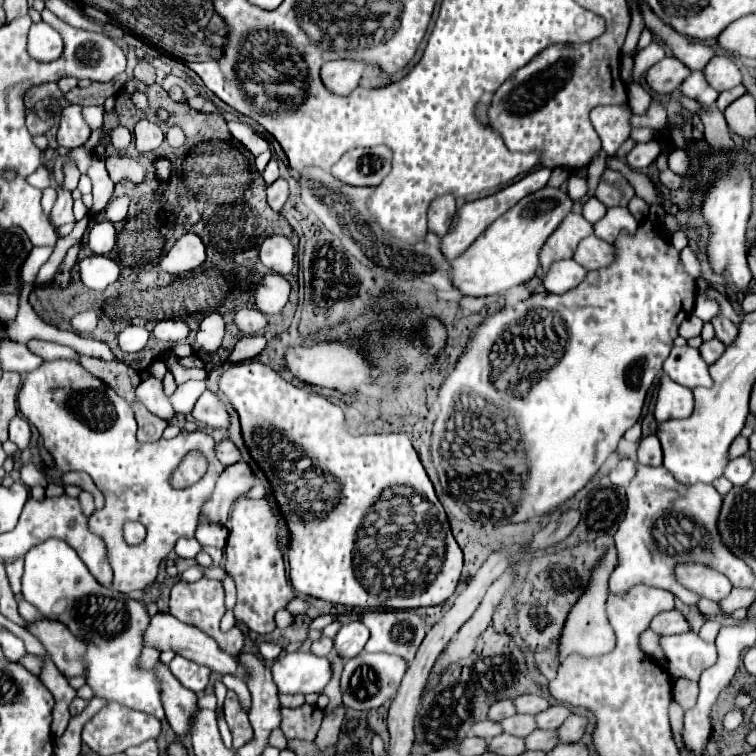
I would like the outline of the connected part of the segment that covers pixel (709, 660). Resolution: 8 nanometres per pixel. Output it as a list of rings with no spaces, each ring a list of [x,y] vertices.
[[[698,633],[662,637],[660,645],[670,663],[670,675],[676,679],[698,681],[700,673],[716,663],[716,645],[706,643]]]

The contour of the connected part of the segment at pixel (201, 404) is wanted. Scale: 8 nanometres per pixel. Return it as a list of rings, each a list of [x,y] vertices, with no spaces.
[[[210,391],[200,395],[190,415],[194,417],[194,421],[200,421],[208,427],[228,427],[228,407],[218,395]]]

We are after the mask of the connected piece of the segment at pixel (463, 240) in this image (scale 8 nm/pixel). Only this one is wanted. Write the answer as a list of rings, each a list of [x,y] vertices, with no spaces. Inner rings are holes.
[[[540,167],[540,169],[536,169],[536,171],[528,173],[528,175],[524,175],[522,179],[514,181],[512,185],[500,189],[498,193],[494,193],[494,195],[490,195],[490,197],[484,197],[484,199],[470,201],[470,203],[466,203],[462,209],[458,209],[456,219],[454,219],[454,223],[452,223],[452,227],[450,227],[450,231],[448,231],[448,235],[442,237],[442,253],[446,255],[446,259],[452,261],[452,259],[456,259],[458,255],[462,255],[462,253],[486,231],[486,227],[488,227],[490,223],[494,223],[500,215],[504,215],[510,207],[514,207],[522,197],[526,197],[526,195],[530,195],[530,193],[542,189],[542,187],[548,183],[548,179],[550,179],[550,169],[548,169],[548,167]]]

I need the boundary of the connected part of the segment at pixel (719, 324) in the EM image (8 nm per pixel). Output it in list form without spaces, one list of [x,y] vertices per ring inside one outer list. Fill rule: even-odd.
[[[718,315],[718,317],[712,319],[712,325],[714,325],[714,329],[716,329],[716,337],[718,337],[726,347],[730,347],[730,343],[736,341],[738,327],[736,327],[730,319],[726,319],[724,315]]]

